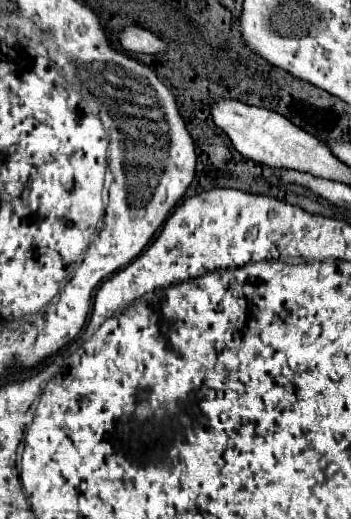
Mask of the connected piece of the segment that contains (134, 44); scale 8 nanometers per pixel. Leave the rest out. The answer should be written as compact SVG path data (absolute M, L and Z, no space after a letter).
M139 26L125 28L121 32L119 40L121 40L121 46L131 52L143 52L143 54L153 54L153 56L167 52L167 44L159 36L151 34L149 30L143 30Z

